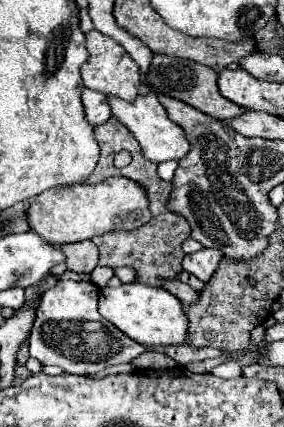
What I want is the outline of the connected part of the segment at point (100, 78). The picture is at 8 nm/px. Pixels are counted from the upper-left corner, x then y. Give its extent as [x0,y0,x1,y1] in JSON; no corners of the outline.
[81,30,139,100]

